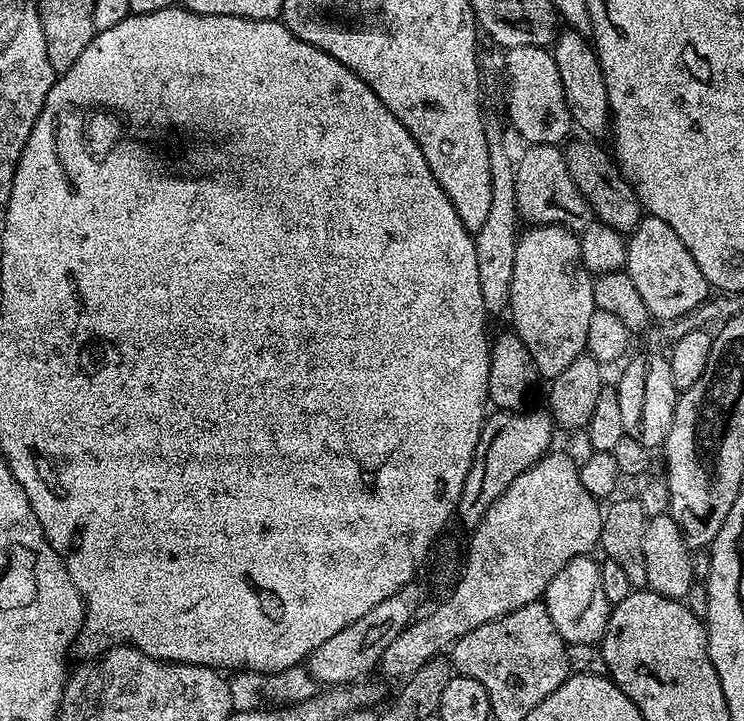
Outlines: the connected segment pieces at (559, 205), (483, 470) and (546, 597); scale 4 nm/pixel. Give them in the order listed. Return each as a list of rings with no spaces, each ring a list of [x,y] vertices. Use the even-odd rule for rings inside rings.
[[[530,144],[518,156],[516,170],[516,205],[521,217],[533,225],[561,224],[571,232],[581,233],[594,222],[590,202],[582,196],[582,190],[574,186],[570,170],[566,166],[563,151],[554,144]]]
[[[496,410],[485,419],[480,431],[480,441],[472,455],[472,465],[466,474],[466,482],[460,495],[458,520],[460,516],[462,523],[469,526],[477,525],[491,504],[520,474],[549,454],[553,447],[551,444],[554,421],[547,411],[528,411]]]
[[[591,555],[574,557],[568,564],[558,570],[558,574],[553,576],[542,597],[542,602],[550,614],[550,622],[554,622],[554,630],[564,639],[565,645],[586,642],[587,644],[599,644],[604,638],[604,631],[608,625],[608,614],[610,605],[606,594],[602,590],[602,574],[600,573],[600,564],[592,561]]]

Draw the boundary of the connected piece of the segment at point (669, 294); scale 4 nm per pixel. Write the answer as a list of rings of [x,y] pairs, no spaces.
[[[645,215],[635,232],[626,240],[628,246],[628,263],[626,271],[634,278],[634,286],[638,294],[642,294],[642,302],[646,302],[649,317],[675,322],[686,314],[693,312],[699,304],[709,299],[710,286],[706,278],[702,278],[702,270],[698,270],[698,262],[690,258],[690,250],[682,246],[682,238],[662,222],[662,218]]]

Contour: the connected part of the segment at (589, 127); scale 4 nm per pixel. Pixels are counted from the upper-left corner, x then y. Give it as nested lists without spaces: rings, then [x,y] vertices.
[[[571,30],[561,31],[550,51],[554,62],[558,62],[558,74],[562,77],[562,90],[566,90],[566,106],[572,115],[573,125],[592,138],[600,138],[603,132],[605,135],[610,128],[606,80],[602,78],[602,66],[589,37]]]

